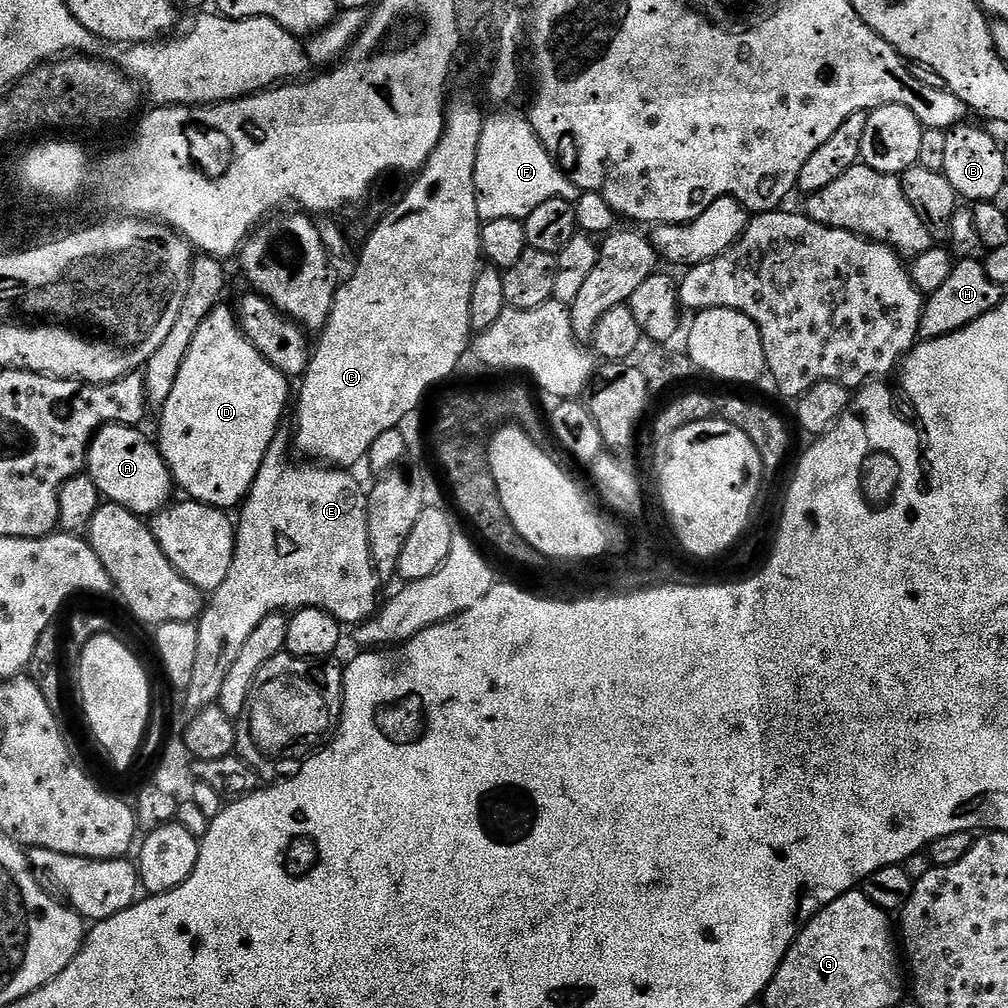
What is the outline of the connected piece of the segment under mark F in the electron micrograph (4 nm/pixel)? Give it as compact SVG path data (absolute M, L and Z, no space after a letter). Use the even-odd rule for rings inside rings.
M504 112L501 116L489 115L484 121L482 138L478 142L478 162L476 163L476 201L481 221L487 222L498 218L510 218L521 222L530 214L534 214L537 206L551 200L575 201L578 189L572 184L567 172L562 171L559 164L537 138L536 132L523 115L511 116Z

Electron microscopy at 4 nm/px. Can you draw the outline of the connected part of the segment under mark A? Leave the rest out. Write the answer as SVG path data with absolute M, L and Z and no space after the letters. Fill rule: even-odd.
M106 424L95 436L88 448L88 463L86 475L98 486L101 497L109 504L117 504L126 510L130 510L141 518L151 518L165 507L173 499L174 481L168 463L164 461L164 455L155 443L146 440L141 429L126 424Z

